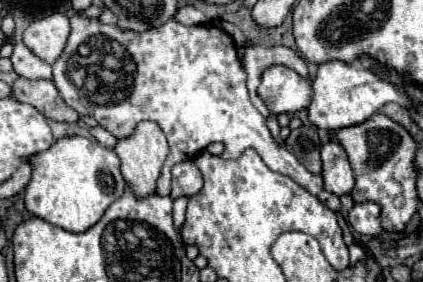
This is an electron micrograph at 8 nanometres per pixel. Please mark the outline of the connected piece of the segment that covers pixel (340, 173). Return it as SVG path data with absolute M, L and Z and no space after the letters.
M330 140L322 146L322 178L324 188L336 196L350 194L354 188L354 174L348 156L336 140Z

